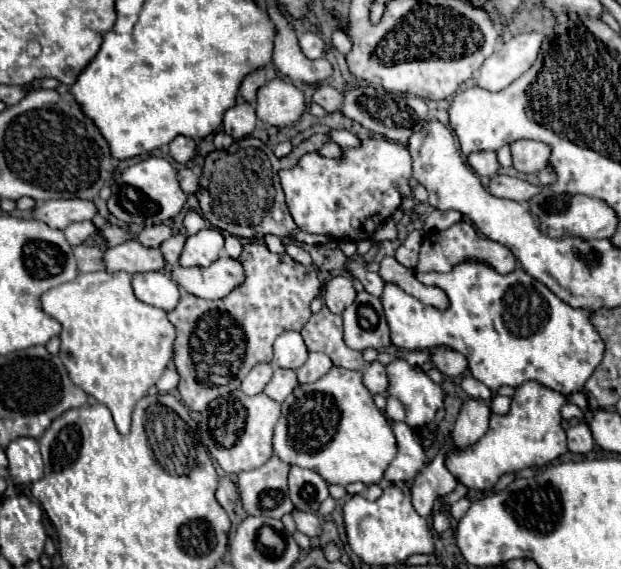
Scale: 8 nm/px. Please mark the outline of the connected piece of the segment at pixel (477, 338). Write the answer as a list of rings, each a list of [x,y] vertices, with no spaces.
[[[464,260],[456,264],[450,272],[416,272],[414,276],[422,284],[434,284],[448,294],[450,308],[436,310],[432,306],[422,304],[414,296],[406,294],[398,284],[384,284],[384,292],[380,296],[384,314],[390,326],[390,338],[396,348],[402,350],[426,350],[434,346],[446,346],[452,350],[462,352],[470,362],[470,372],[476,380],[484,382],[492,392],[500,386],[518,388],[524,382],[536,380],[564,396],[572,392],[580,392],[596,370],[604,356],[604,342],[592,324],[592,310],[572,308],[570,304],[562,302],[556,294],[552,294],[542,282],[528,276],[522,266],[516,266],[510,274],[498,274],[490,264],[482,260]]]

